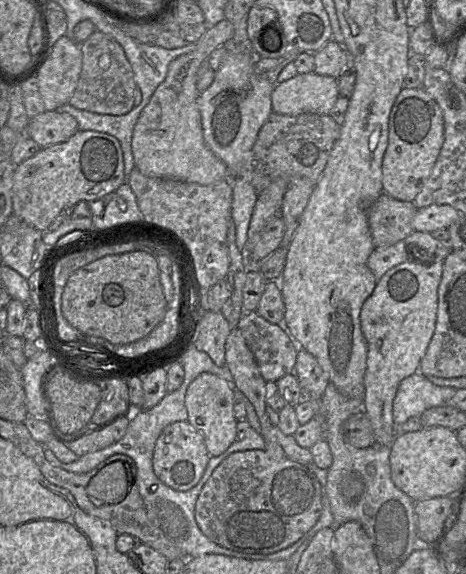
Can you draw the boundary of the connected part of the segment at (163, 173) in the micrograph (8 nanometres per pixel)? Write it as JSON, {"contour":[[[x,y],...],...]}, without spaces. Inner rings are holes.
{"contour":[[[226,18],[208,29],[196,42],[193,52],[172,60],[165,80],[157,87],[142,110],[133,131],[132,153],[135,166],[148,177],[210,185],[229,177],[229,169],[205,144],[196,87],[201,64],[218,47],[234,36],[234,26]]]}

